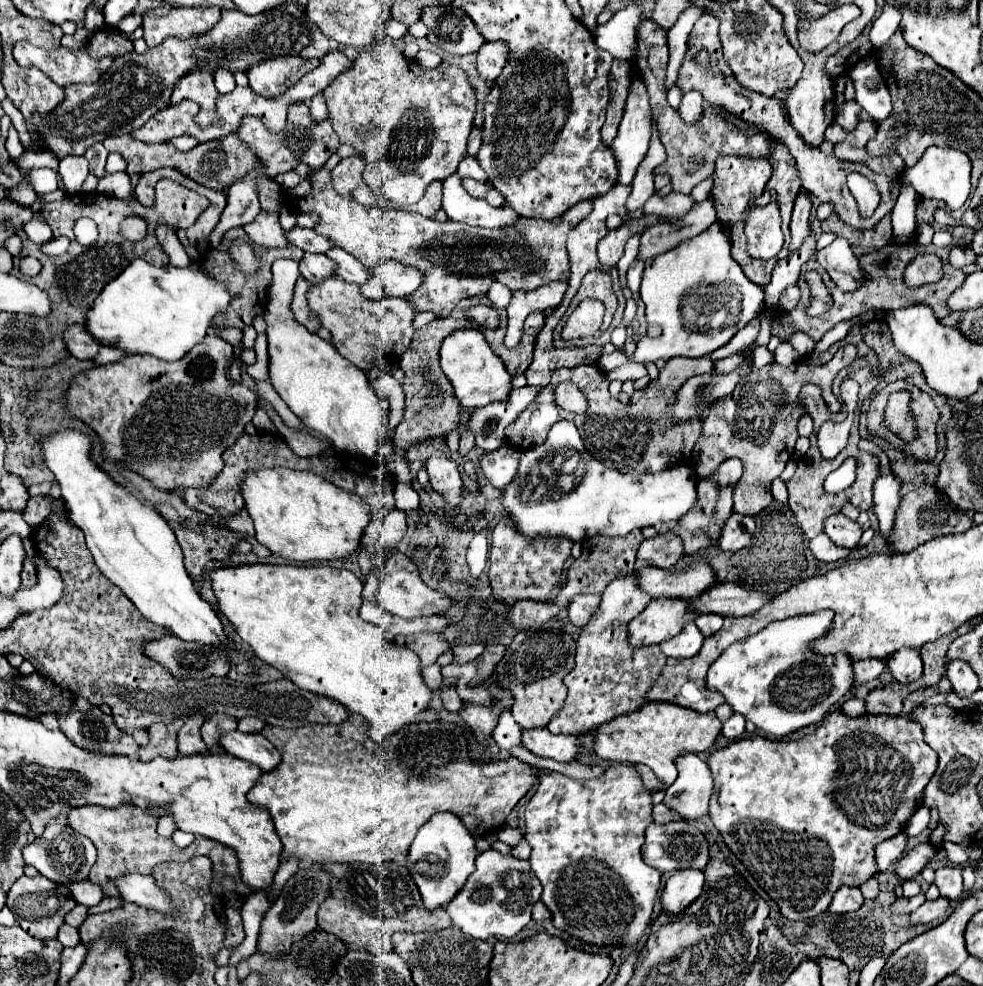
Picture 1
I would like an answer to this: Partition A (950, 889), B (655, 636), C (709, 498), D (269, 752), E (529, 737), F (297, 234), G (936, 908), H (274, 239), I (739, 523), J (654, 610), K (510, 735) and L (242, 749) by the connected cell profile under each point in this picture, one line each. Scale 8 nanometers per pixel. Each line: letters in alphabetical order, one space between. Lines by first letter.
A
B J
C
D L
E
F
G
H
I
K

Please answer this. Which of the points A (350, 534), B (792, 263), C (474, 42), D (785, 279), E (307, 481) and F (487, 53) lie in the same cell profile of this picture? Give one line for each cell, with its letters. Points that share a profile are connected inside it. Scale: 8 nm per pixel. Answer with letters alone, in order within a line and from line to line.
A E
B D
C
F

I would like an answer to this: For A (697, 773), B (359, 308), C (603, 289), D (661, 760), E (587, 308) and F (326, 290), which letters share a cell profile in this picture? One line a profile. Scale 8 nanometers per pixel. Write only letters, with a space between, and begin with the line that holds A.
A
B F
C
D
E

